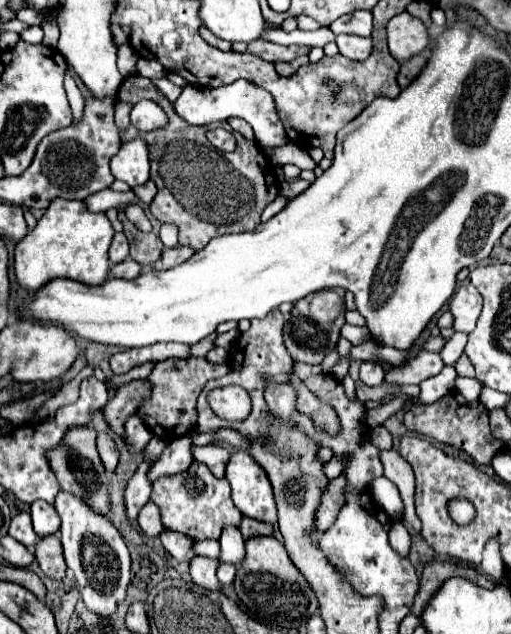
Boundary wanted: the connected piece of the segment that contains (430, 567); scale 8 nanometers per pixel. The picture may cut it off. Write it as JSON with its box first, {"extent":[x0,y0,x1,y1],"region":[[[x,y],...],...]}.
{"extent":[411,561,495,615],"region":[[[429,561],[425,567],[423,567],[423,573],[421,573],[421,581],[419,581],[419,591],[413,599],[413,605],[411,605],[411,613],[417,613],[421,615],[425,603],[431,599],[431,595],[437,591],[437,587],[441,587],[441,583],[447,579],[447,577],[465,577],[469,581],[473,581],[475,585],[481,585],[481,587],[487,587],[487,589],[493,589],[495,583],[489,581],[485,575],[479,575],[473,567],[463,567],[461,563],[451,563],[451,561]]]}

